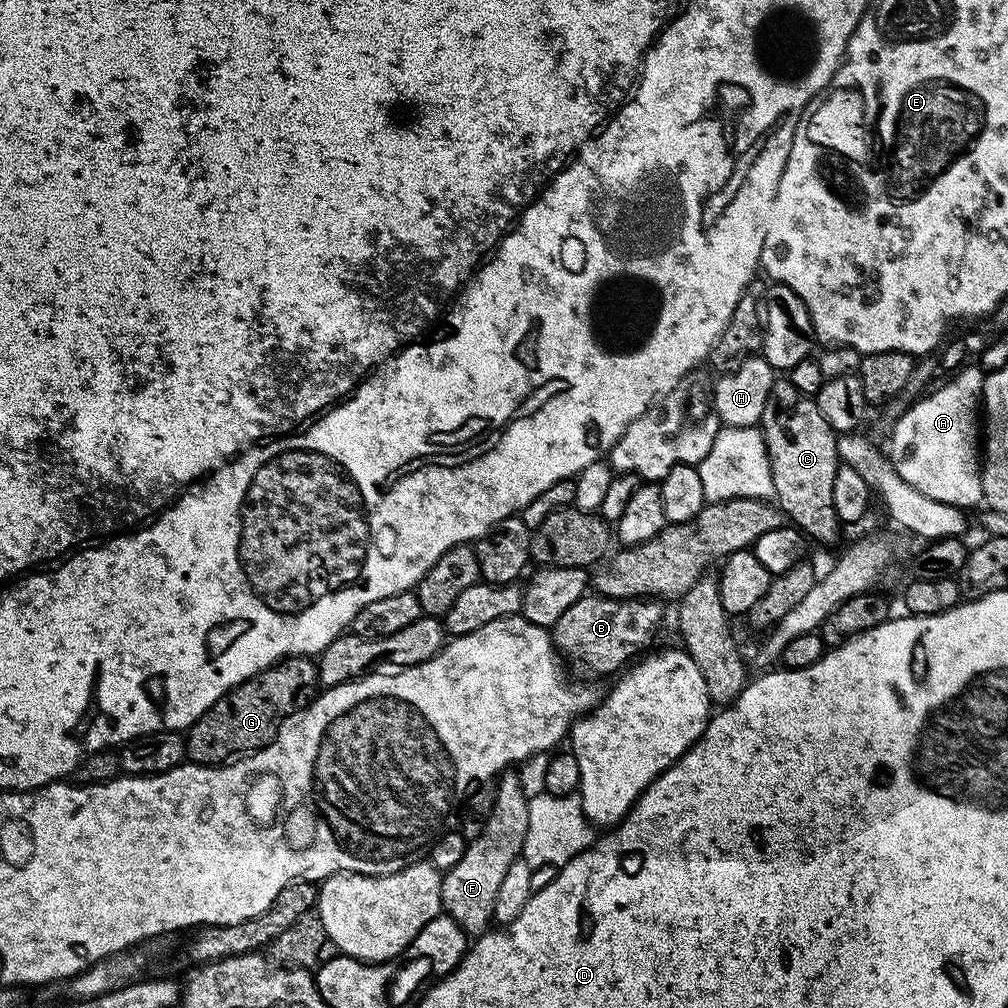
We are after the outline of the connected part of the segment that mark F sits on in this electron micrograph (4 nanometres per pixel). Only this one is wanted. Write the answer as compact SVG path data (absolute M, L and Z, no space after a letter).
M505 771L499 777L495 790L494 808L490 811L482 832L478 838L467 841L465 854L440 877L443 911L454 918L472 938L489 931L494 920L494 902L497 901L498 889L505 880L510 864L521 859L526 842L526 826L530 822L529 799L524 796L520 777L515 771Z

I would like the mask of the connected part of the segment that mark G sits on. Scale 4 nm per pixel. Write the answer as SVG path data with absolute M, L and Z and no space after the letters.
M285 656L277 660L237 688L231 688L193 722L186 732L187 759L201 766L223 766L233 758L265 748L278 735L285 720L312 703L319 684L318 664L313 657Z

